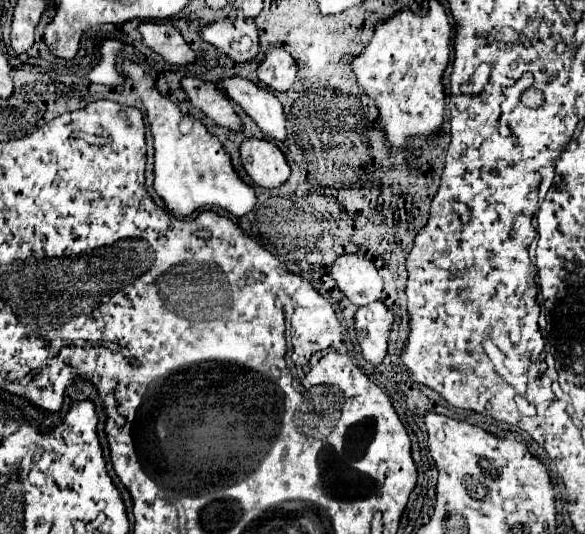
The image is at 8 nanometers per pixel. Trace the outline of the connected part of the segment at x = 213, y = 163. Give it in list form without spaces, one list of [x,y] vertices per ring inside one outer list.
[[[125,61],[121,65],[121,71],[133,83],[137,95],[141,97],[147,109],[147,117],[149,117],[149,125],[155,141],[153,143],[155,145],[155,191],[163,197],[169,211],[173,215],[187,217],[203,207],[215,205],[233,213],[235,217],[247,215],[255,207],[257,195],[253,187],[247,185],[237,175],[237,171],[231,165],[231,157],[223,149],[221,141],[215,135],[211,135],[199,119],[195,119],[193,131],[183,135],[179,131],[179,123],[185,115],[173,101],[169,101],[155,89],[153,77],[133,61]]]

